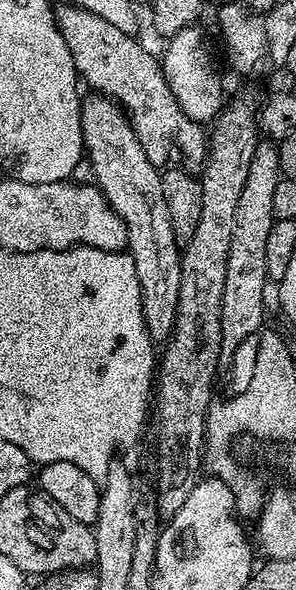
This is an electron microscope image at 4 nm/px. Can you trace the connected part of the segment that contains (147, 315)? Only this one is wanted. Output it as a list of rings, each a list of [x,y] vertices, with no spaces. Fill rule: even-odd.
[[[93,95],[82,98],[79,115],[81,117],[81,131],[83,132],[83,148],[86,164],[91,164],[94,184],[103,192],[103,198],[111,204],[111,209],[120,217],[127,228],[127,248],[133,259],[133,267],[137,267],[137,279],[141,293],[141,307],[143,308],[143,322],[147,334],[152,342],[163,343],[170,338],[175,329],[177,319],[177,291],[181,291],[181,256],[180,242],[175,239],[175,232],[169,219],[169,207],[165,203],[163,194],[163,173],[149,163],[145,149],[137,139],[127,114],[109,97]]]

